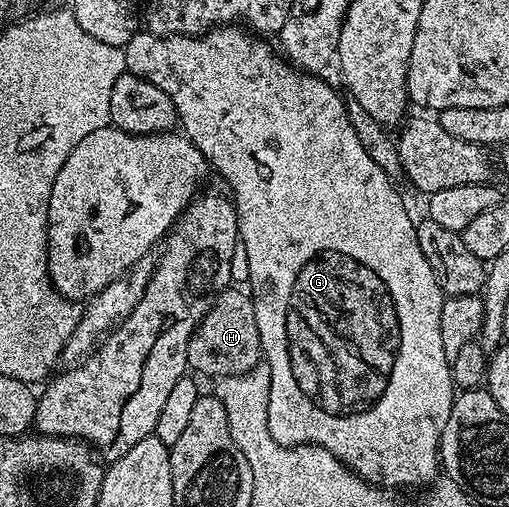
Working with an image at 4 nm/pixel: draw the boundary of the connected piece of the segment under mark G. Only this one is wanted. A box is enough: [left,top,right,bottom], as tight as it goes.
[123,24,454,490]

